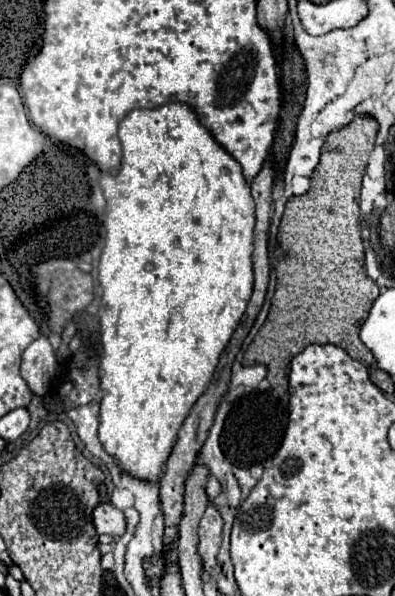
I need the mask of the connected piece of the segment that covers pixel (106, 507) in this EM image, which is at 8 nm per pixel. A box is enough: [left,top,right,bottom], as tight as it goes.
[93,503,127,537]

